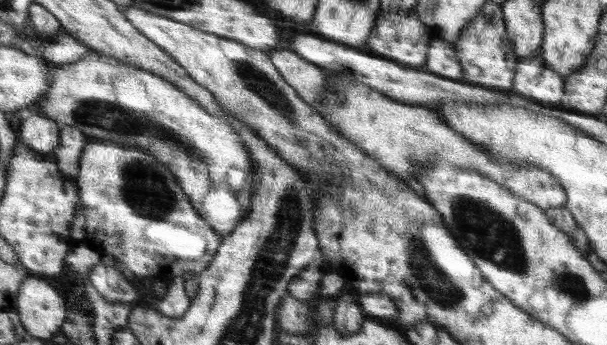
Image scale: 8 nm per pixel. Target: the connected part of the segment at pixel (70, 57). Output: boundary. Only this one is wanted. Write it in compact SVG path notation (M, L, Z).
M64 31L56 41L51 41L44 47L44 58L52 65L66 65L76 63L93 52L96 51Z

